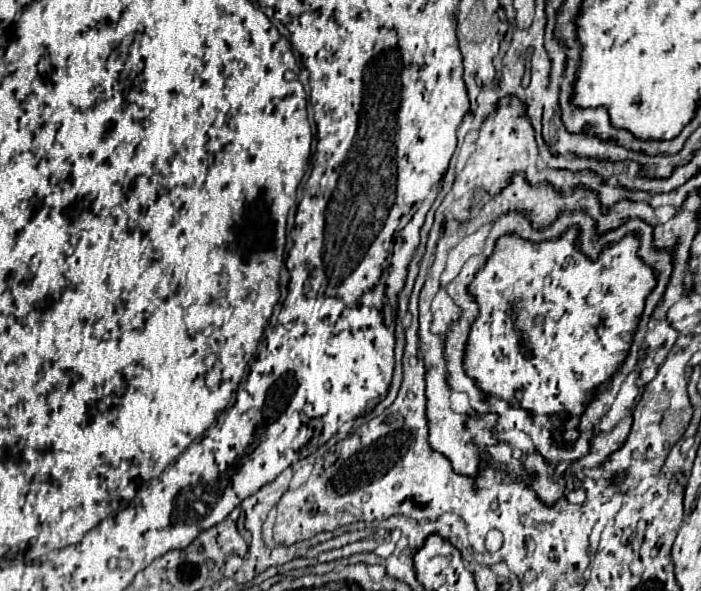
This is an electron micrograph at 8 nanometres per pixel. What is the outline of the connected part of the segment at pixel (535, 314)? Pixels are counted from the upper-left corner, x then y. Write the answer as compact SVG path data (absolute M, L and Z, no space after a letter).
M571 227L571 229L563 231L557 239L549 239L549 241L541 241L541 243L521 239L519 235L501 235L497 239L497 243L495 243L495 251L487 257L483 269L479 269L475 273L471 285L467 287L469 295L473 295L475 303L479 305L479 313L477 313L477 319L471 323L469 337L467 337L467 343L465 343L465 349L463 349L463 369L465 369L465 375L475 381L477 389L483 391L487 399L491 399L491 397L503 399L511 407L521 407L527 413L531 413L533 417L535 415L545 415L545 417L561 415L563 417L563 421L561 421L563 433L557 437L557 441L561 441L563 445L573 445L577 441L577 437L579 437L579 429L577 429L579 427L579 419L585 413L585 409L587 409L587 405L589 405L589 401L593 397L595 387L609 383L613 379L613 375L621 369L625 357L629 355L629 349L631 349L637 325L641 321L641 315L643 315L643 309L645 309L645 299L647 299L647 295L657 285L655 269L651 265L645 265L645 261L637 255L637 251L641 247L637 231L625 235L621 241L607 243L607 247L599 253L597 261L591 261L587 255L583 255L579 251L577 239L579 239L579 227Z

